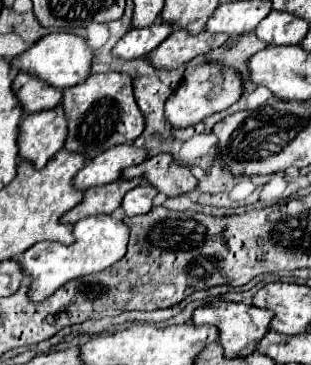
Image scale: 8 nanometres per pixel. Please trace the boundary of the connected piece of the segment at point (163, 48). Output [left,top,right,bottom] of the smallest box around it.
[147,30,227,70]

